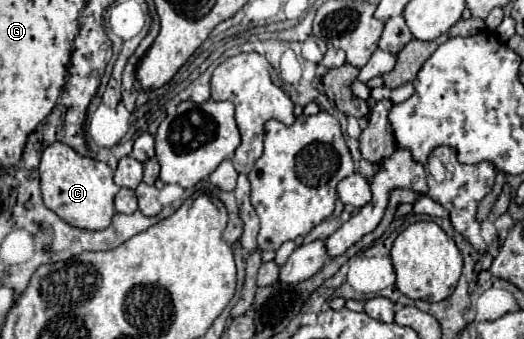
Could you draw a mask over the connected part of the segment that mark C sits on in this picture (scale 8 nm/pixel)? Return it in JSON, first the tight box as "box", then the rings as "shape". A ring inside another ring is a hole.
{"box":[40,143,118,229],"shape":[[[52,143],[44,149],[40,161],[40,189],[44,197],[44,205],[54,211],[66,223],[80,229],[106,229],[116,213],[114,197],[118,193],[118,185],[112,181],[114,171],[96,159],[78,155],[72,147],[64,143]]]}

